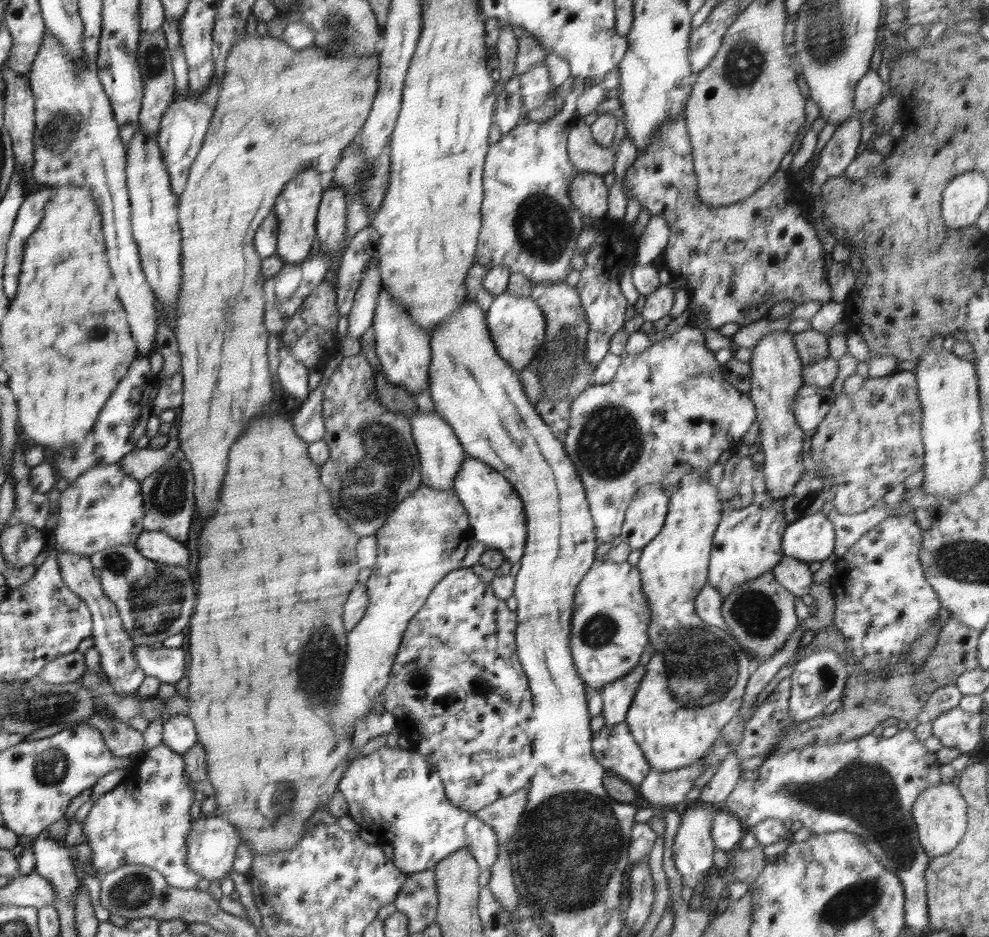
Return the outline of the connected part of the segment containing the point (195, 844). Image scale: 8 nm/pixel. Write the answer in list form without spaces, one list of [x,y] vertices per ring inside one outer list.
[[[216,814],[202,815],[201,818],[192,821],[190,833],[186,837],[188,853],[186,853],[184,864],[188,870],[202,876],[202,879],[220,881],[221,878],[228,877],[228,873],[232,870],[232,863],[236,858],[236,850],[238,850],[240,842],[238,829],[232,826],[226,818]]]

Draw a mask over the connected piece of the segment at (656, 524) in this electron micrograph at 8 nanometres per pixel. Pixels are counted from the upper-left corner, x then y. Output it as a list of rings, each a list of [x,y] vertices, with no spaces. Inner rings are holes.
[[[658,483],[640,488],[625,512],[621,527],[622,539],[631,550],[640,550],[664,527],[669,498]]]

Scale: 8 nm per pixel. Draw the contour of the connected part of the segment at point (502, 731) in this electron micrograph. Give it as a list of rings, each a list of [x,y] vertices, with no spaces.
[[[474,564],[470,567],[460,567],[449,572],[433,588],[422,609],[410,619],[405,630],[400,648],[392,669],[390,669],[390,679],[384,687],[382,694],[378,695],[377,700],[384,704],[386,713],[393,715],[395,726],[413,744],[413,748],[426,757],[426,760],[433,764],[438,770],[440,780],[444,785],[444,792],[448,800],[457,807],[462,807],[467,811],[476,812],[492,804],[494,801],[509,797],[513,792],[525,789],[534,775],[534,770],[530,767],[532,760],[532,742],[534,741],[534,724],[531,723],[532,711],[534,710],[534,700],[530,690],[528,676],[517,657],[517,646],[515,632],[517,628],[517,618],[514,611],[510,611],[507,602],[497,598],[491,587],[492,579],[495,577],[495,570],[484,568],[482,564]]]

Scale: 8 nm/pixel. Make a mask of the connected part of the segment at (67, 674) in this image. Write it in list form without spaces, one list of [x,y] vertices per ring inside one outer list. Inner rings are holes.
[[[78,650],[58,656],[41,671],[42,680],[50,683],[76,681],[87,670],[84,654]]]

